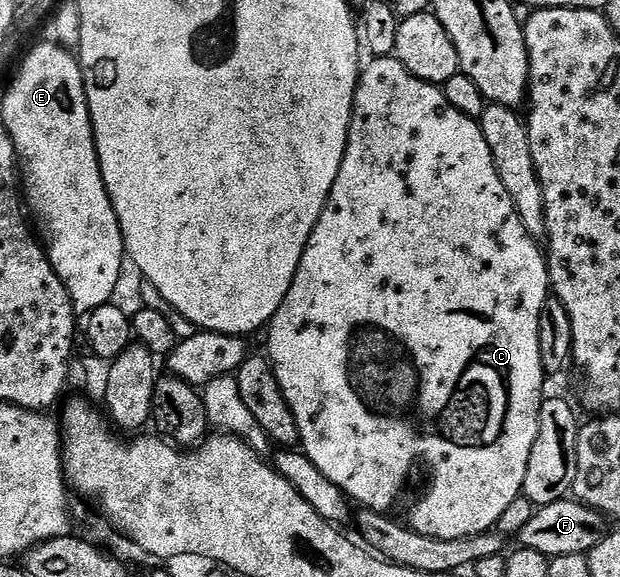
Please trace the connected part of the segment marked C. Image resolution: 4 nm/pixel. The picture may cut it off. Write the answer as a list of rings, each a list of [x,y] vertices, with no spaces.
[[[393,55],[393,56],[389,56],[389,57],[377,57],[377,58],[375,58],[375,59],[372,59],[372,60],[369,60],[369,62],[370,62],[370,63],[369,63],[369,65],[368,65],[368,62],[367,62],[367,64],[365,64],[365,65],[364,65],[364,66],[363,66],[363,69],[362,69],[362,72],[361,72],[361,75],[360,75],[360,80],[359,80],[359,81],[357,81],[357,82],[356,82],[356,98],[355,98],[355,99],[354,99],[354,103],[353,103],[353,104],[352,104],[352,122],[351,122],[351,123],[350,123],[350,127],[349,127],[349,128],[348,128],[348,146],[347,146],[347,147],[346,147],[346,151],[345,151],[345,152],[344,152],[344,158],[343,158],[343,159],[342,159],[342,167],[338,167],[338,179],[334,179],[334,187],[333,187],[333,188],[332,188],[332,190],[331,190],[331,191],[330,191],[330,195],[329,195],[329,196],[328,196],[328,202],[327,202],[327,203],[326,203],[326,207],[325,207],[325,208],[324,208],[324,210],[323,210],[323,211],[322,211],[322,215],[321,215],[321,216],[320,216],[320,218],[319,218],[319,219],[318,219],[318,223],[317,223],[317,224],[316,224],[316,226],[315,226],[315,227],[314,227],[314,231],[313,231],[313,232],[312,232],[312,234],[311,234],[311,235],[310,235],[310,243],[306,243],[306,251],[302,251],[302,263],[298,263],[298,271],[297,271],[297,272],[296,272],[296,274],[295,274],[295,275],[294,275],[294,283],[293,283],[293,284],[292,284],[292,286],[291,286],[291,287],[290,287],[290,291],[286,291],[286,299],[282,299],[282,303],[281,303],[281,304],[280,304],[280,306],[279,306],[279,307],[278,307],[278,311],[277,311],[277,312],[276,312],[276,313],[275,313],[275,314],[274,314],[274,316],[273,316],[273,317],[272,317],[272,320],[271,320],[271,321],[269,321],[269,322],[268,322],[268,324],[267,324],[267,326],[266,326],[266,334],[267,334],[267,333],[268,333],[268,350],[266,350],[266,356],[267,356],[267,358],[268,358],[268,360],[269,360],[269,361],[271,361],[271,362],[272,362],[272,370],[273,370],[273,371],[274,371],[274,375],[275,375],[275,376],[276,376],[276,378],[277,378],[277,379],[278,379],[278,387],[279,387],[279,388],[280,388],[280,390],[281,390],[281,391],[282,391],[282,395],[283,395],[283,396],[284,396],[284,398],[285,398],[285,399],[286,399],[286,403],[287,403],[287,404],[288,404],[288,406],[289,406],[289,407],[290,407],[290,411],[294,411],[294,419],[298,419],[298,431],[299,431],[299,432],[300,432],[300,445],[301,445],[301,446],[302,446],[302,452],[304,452],[304,454],[305,454],[305,455],[307,455],[307,456],[308,456],[308,458],[310,458],[310,460],[312,460],[312,462],[313,462],[313,463],[314,463],[314,467],[318,467],[318,471],[322,471],[322,475],[326,475],[326,479],[330,479],[330,483],[334,483],[334,484],[335,484],[335,485],[336,485],[336,486],[337,486],[337,487],[339,487],[339,488],[340,488],[340,490],[342,490],[342,491],[343,491],[343,492],[344,492],[344,495],[345,495],[345,497],[347,497],[347,498],[349,498],[349,499],[352,499],[352,498],[355,498],[355,497],[354,497],[354,496],[356,496],[356,497],[380,497],[380,499],[387,499],[387,497],[389,497],[389,496],[390,496],[390,495],[395,495],[395,494],[396,494],[396,489],[400,489],[400,481],[404,481],[404,473],[408,473],[408,465],[412,465],[412,461],[416,461],[416,457],[420,457],[420,461],[428,461],[428,465],[432,465],[432,470],[433,470],[433,471],[434,471],[434,475],[435,475],[435,477],[436,477],[436,481],[435,481],[435,483],[434,483],[434,484],[433,484],[433,485],[432,485],[432,493],[428,493],[428,497],[424,497],[424,505],[420,505],[420,509],[416,509],[416,522],[415,522],[415,523],[413,523],[413,525],[411,525],[411,526],[410,526],[410,528],[412,528],[412,529],[413,529],[413,530],[414,530],[414,531],[418,531],[418,532],[419,532],[419,533],[421,533],[421,534],[422,534],[422,535],[430,535],[430,539],[466,539],[466,538],[467,538],[467,537],[473,537],[473,536],[474,536],[474,535],[478,535],[478,534],[479,534],[479,533],[487,533],[487,532],[489,532],[489,531],[492,531],[492,530],[495,530],[495,529],[496,529],[496,524],[497,524],[497,523],[498,523],[498,519],[502,519],[502,514],[504,514],[504,512],[505,512],[505,511],[506,511],[506,507],[510,507],[510,503],[514,503],[514,499],[518,499],[518,498],[519,498],[519,497],[521,497],[521,496],[522,496],[522,494],[523,494],[523,491],[524,491],[524,480],[525,480],[525,479],[526,479],[526,463],[530,463],[530,451],[534,451],[534,439],[538,439],[538,415],[539,415],[539,414],[540,414],[540,404],[542,404],[542,402],[543,402],[543,401],[544,401],[544,400],[546,400],[546,393],[543,393],[543,389],[544,389],[544,380],[546,380],[546,374],[545,374],[545,371],[544,371],[544,368],[543,368],[543,367],[542,367],[542,355],[541,355],[541,354],[540,354],[540,352],[539,352],[539,351],[538,351],[538,319],[539,319],[539,318],[540,318],[540,316],[541,316],[541,315],[542,315],[542,307],[543,307],[543,306],[544,306],[544,304],[546,304],[546,302],[547,302],[547,301],[548,301],[548,298],[549,298],[549,296],[550,296],[550,282],[549,282],[549,279],[548,279],[548,262],[547,262],[547,260],[546,260],[546,253],[545,253],[545,250],[544,250],[544,249],[543,249],[543,248],[541,248],[541,246],[540,246],[540,249],[539,249],[539,247],[538,247],[538,246],[536,246],[536,245],[539,245],[539,244],[538,244],[538,241],[537,241],[537,238],[534,238],[534,237],[532,237],[532,236],[530,236],[530,235],[529,235],[529,233],[528,233],[528,232],[527,232],[527,231],[526,231],[526,227],[522,227],[522,219],[521,219],[521,218],[520,218],[520,216],[519,216],[519,215],[518,215],[518,211],[517,211],[517,210],[516,210],[516,208],[515,208],[515,207],[514,207],[514,199],[510,199],[510,194],[509,194],[509,193],[507,193],[507,192],[506,192],[506,187],[502,187],[502,179],[498,179],[498,167],[494,167],[494,155],[490,155],[490,147],[489,147],[489,145],[487,145],[487,143],[486,143],[486,135],[482,135],[482,131],[481,131],[481,130],[480,130],[480,123],[479,123],[479,120],[477,120],[477,118],[474,118],[474,117],[467,117],[467,116],[466,116],[466,115],[465,115],[465,113],[463,113],[463,112],[462,112],[462,111],[458,111],[458,110],[457,110],[457,109],[456,109],[456,108],[455,108],[455,107],[454,107],[454,103],[450,103],[450,99],[446,99],[446,95],[445,95],[445,94],[444,94],[444,91],[443,91],[443,88],[441,88],[441,86],[438,86],[438,85],[431,85],[431,84],[430,84],[430,83],[426,83],[426,82],[425,82],[425,81],[423,81],[423,80],[422,80],[422,79],[418,79],[418,78],[417,78],[417,77],[416,77],[416,76],[415,76],[415,75],[413,75],[413,73],[411,73],[411,72],[410,72],[410,71],[406,71],[406,67],[405,67],[405,66],[404,66],[404,64],[402,64],[402,62],[400,62],[400,60],[398,60],[398,58],[396,58],[396,56],[394,56],[394,55]]]

